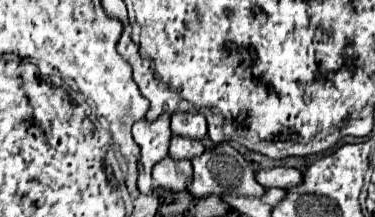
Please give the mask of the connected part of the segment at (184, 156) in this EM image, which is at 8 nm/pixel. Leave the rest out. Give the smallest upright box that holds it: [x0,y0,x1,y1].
[170,136,204,160]

